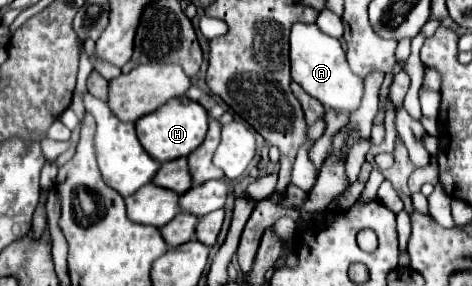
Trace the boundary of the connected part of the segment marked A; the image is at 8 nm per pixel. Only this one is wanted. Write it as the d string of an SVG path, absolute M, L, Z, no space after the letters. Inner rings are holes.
M297 22L291 28L289 34L289 46L291 46L291 78L301 84L301 88L317 98L323 106L335 108L339 112L353 112L359 108L361 96L363 96L363 80L355 76L347 64L345 52L341 48L341 42L333 36L327 36L319 30L317 24L305 24Z

